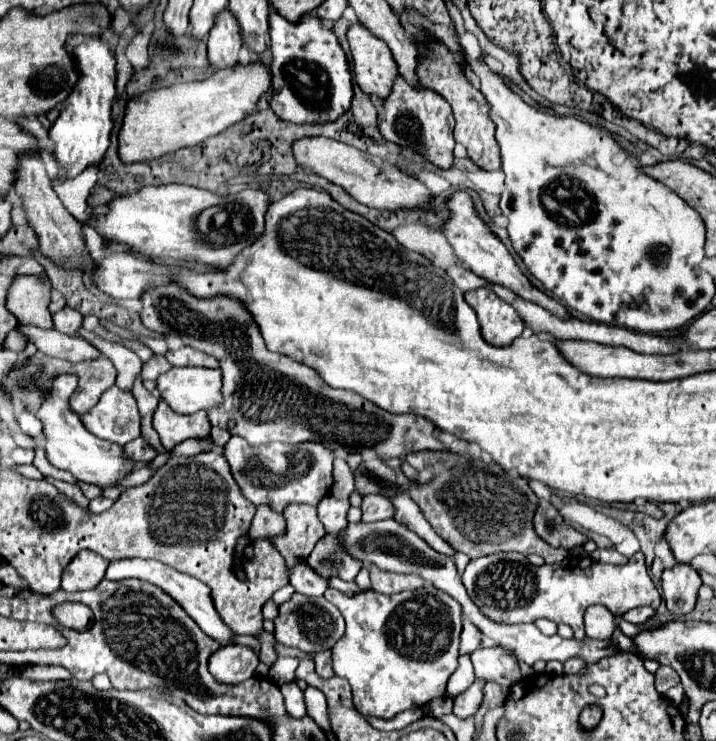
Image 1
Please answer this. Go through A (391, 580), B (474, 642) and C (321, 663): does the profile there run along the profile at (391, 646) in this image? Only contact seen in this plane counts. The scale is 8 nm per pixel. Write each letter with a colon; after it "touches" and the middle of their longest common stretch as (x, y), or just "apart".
A: touches (397, 591)
B: touches (459, 638)
C: touches (331, 662)

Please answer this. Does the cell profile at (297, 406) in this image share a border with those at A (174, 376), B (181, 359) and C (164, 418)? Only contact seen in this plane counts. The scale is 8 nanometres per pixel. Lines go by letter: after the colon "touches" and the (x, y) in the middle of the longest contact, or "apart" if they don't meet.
A: touches (221, 390)
B: touches (203, 351)
C: touches (208, 419)

